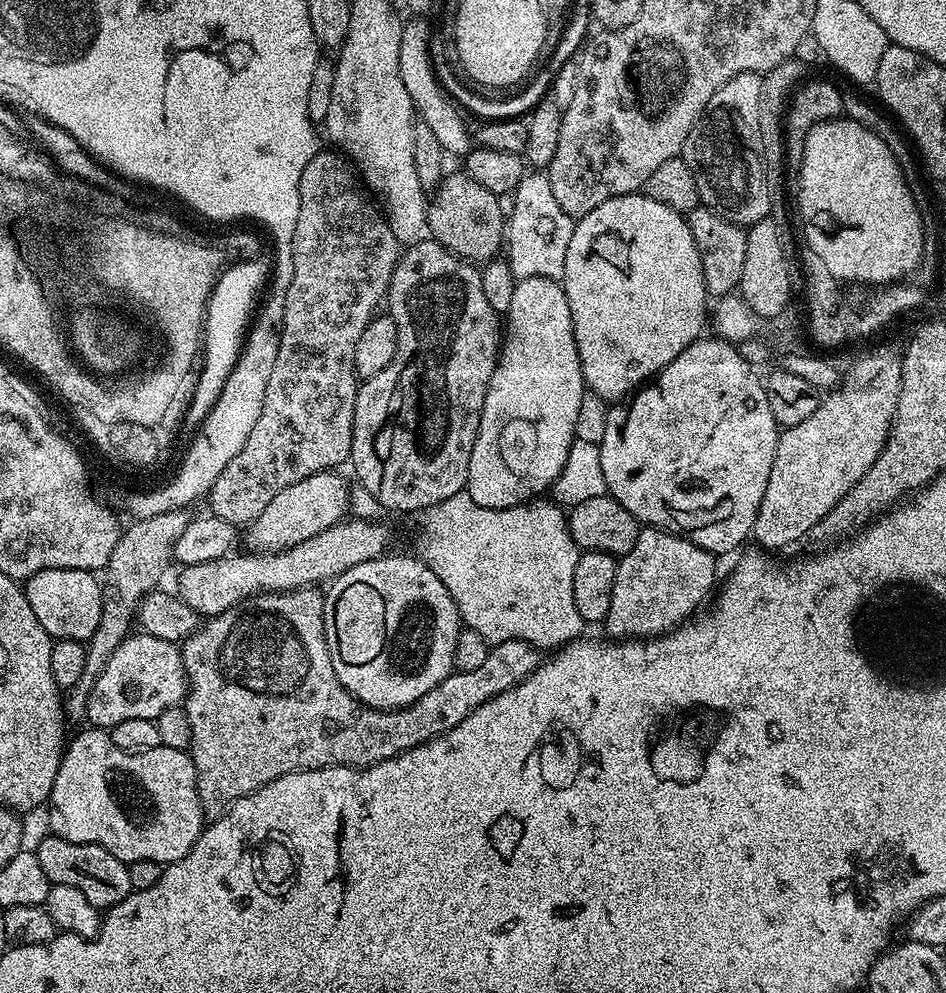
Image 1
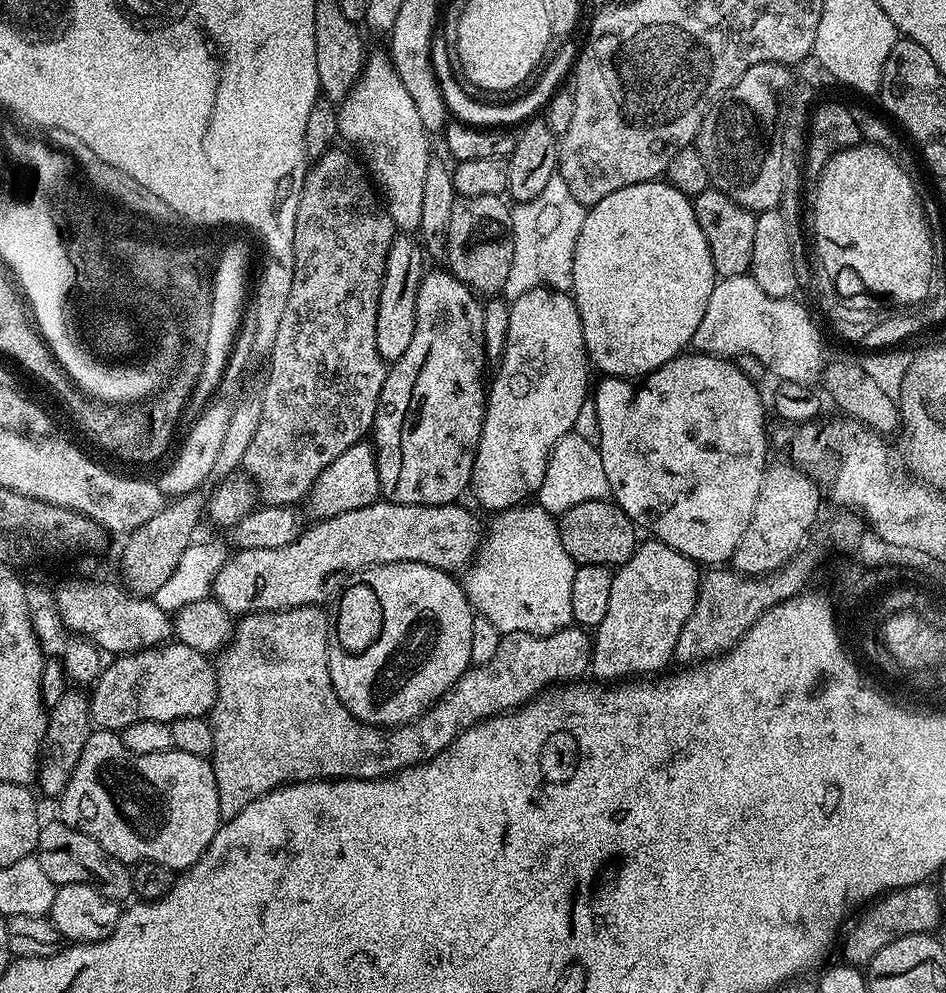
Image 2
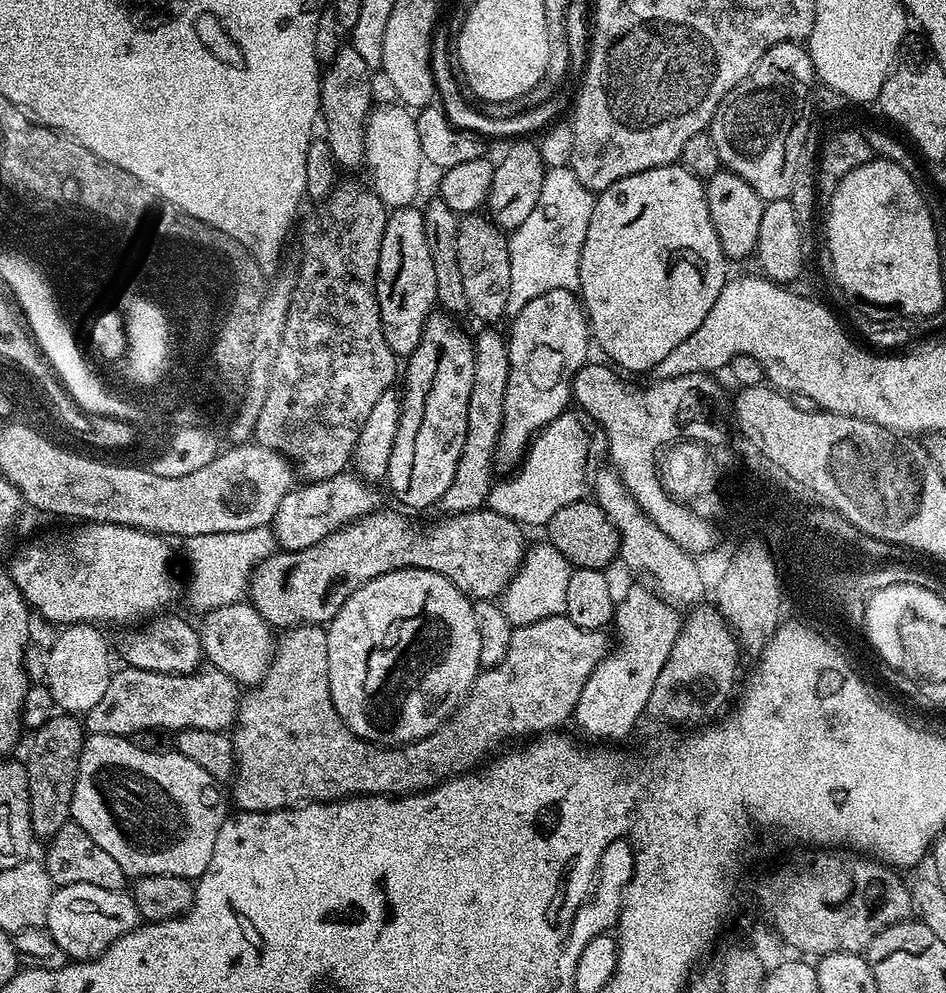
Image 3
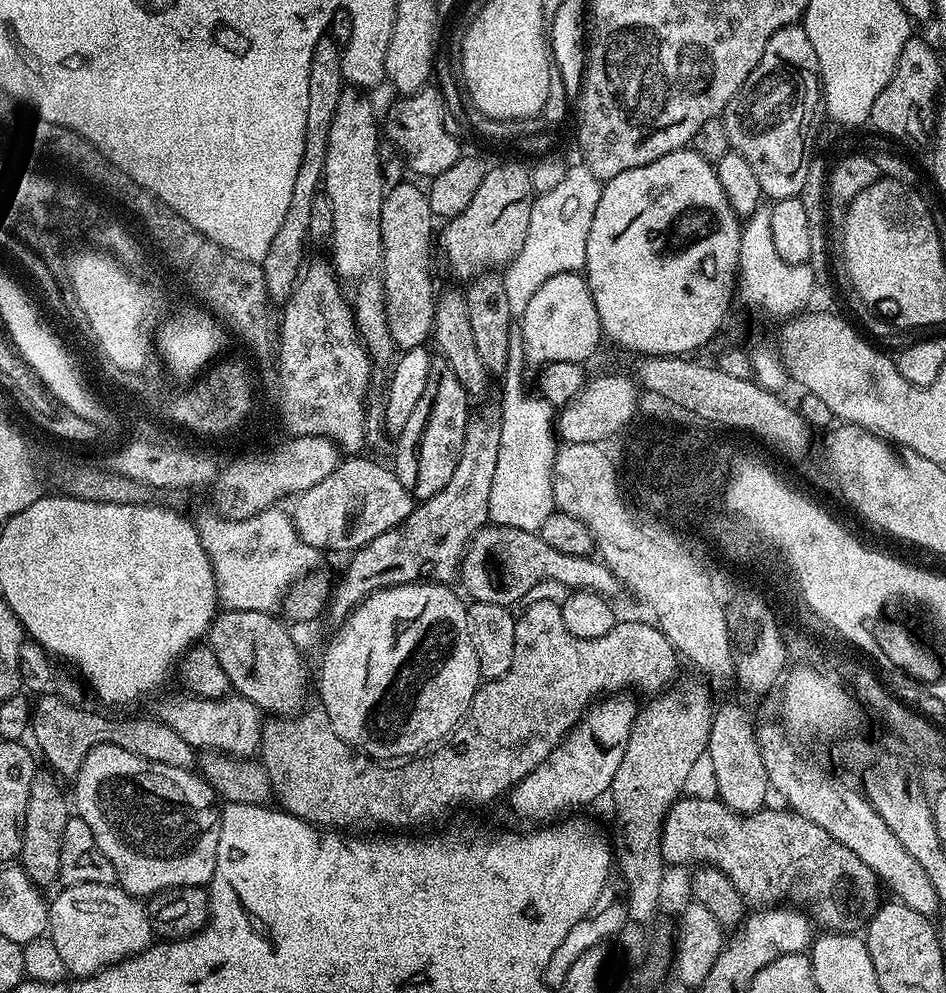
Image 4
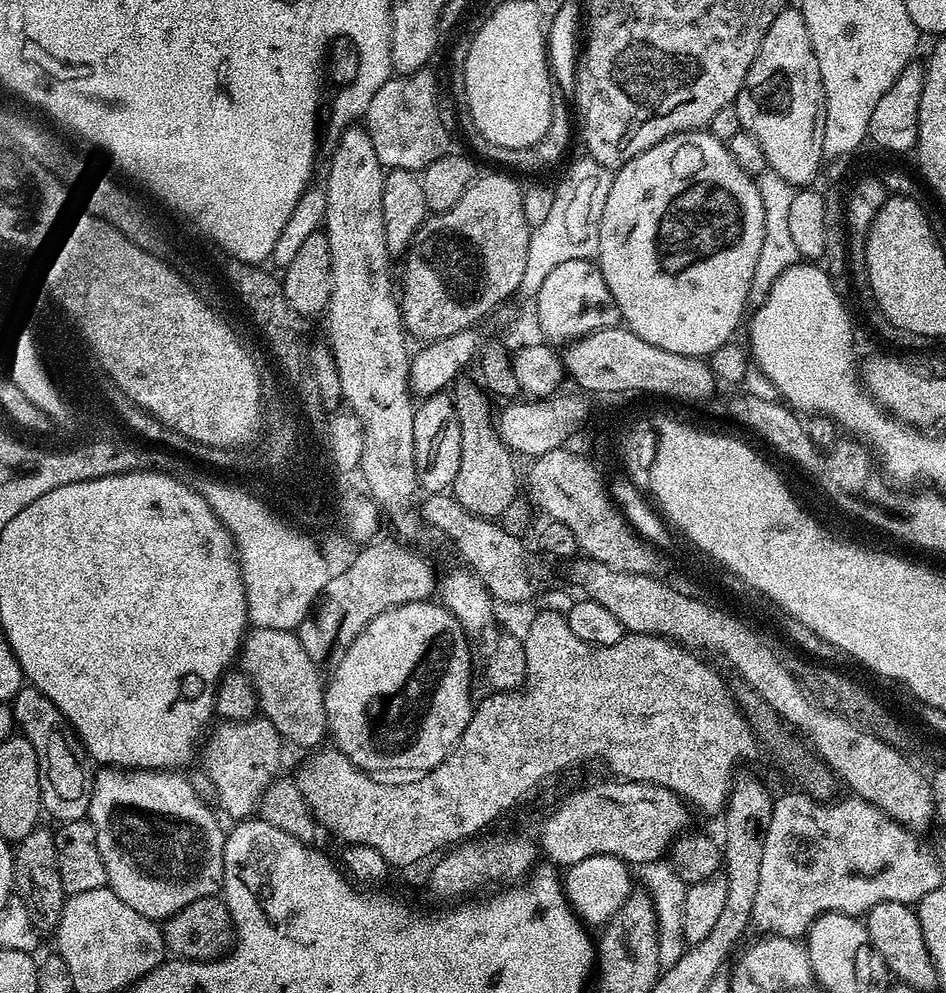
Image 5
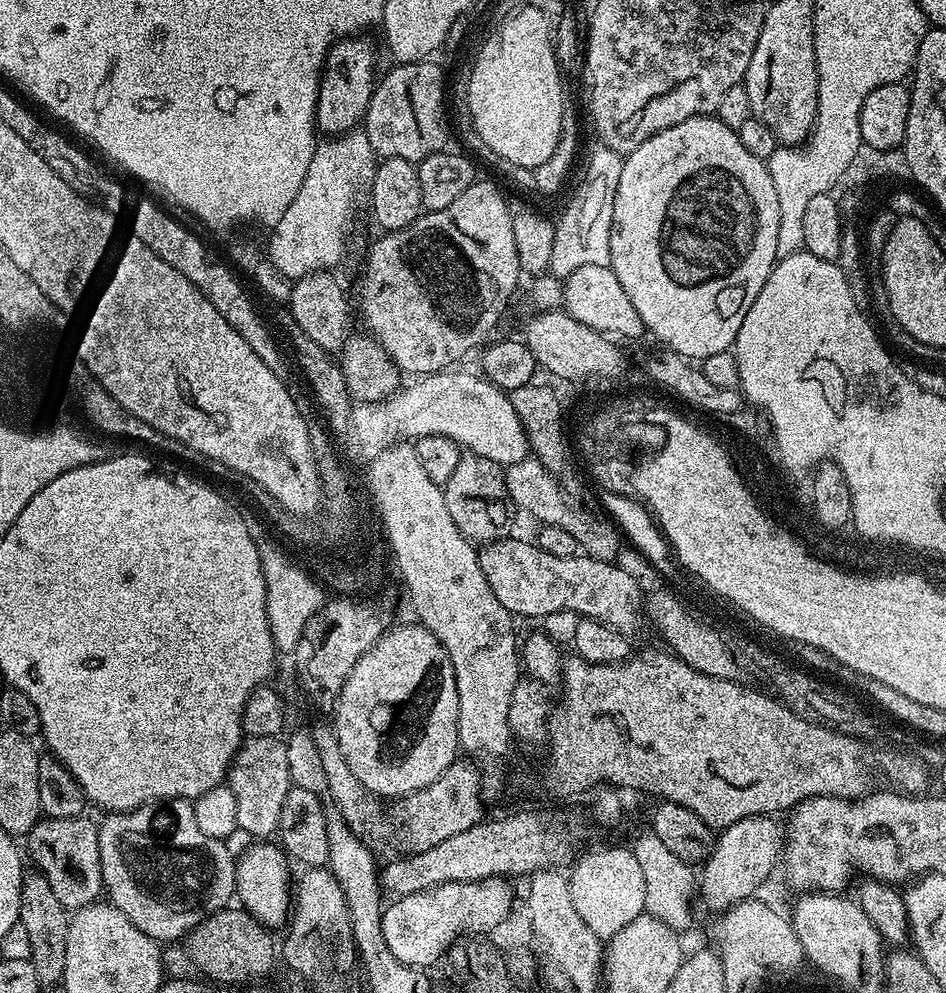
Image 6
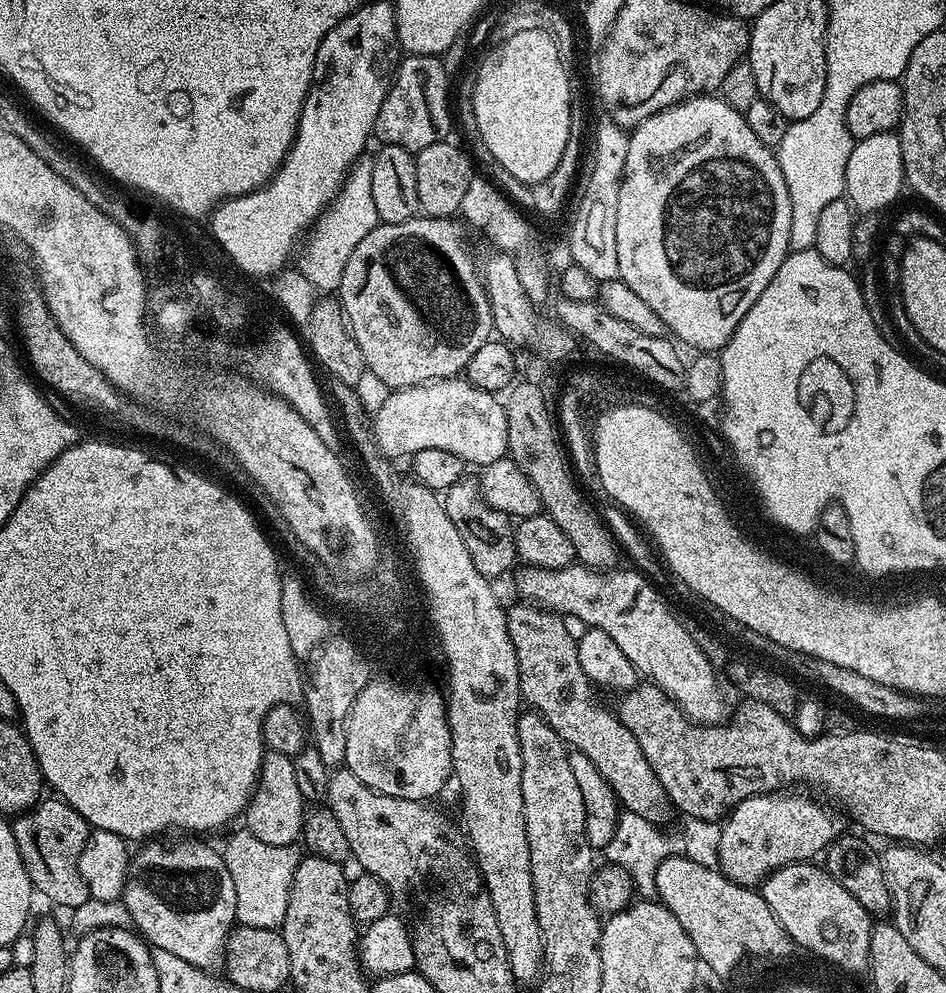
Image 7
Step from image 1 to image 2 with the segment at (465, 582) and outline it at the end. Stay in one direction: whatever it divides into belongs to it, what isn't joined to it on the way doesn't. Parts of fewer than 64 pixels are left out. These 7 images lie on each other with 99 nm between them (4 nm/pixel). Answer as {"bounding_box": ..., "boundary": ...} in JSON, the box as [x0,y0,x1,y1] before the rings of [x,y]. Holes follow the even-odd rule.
{"bounding_box":[462,502,577,636],"boundary":[[[525,502],[491,517],[492,525],[486,528],[482,547],[475,561],[468,565],[462,576],[462,587],[473,609],[490,618],[501,634],[506,632],[533,632],[535,636],[549,636],[573,623],[570,594],[577,564],[562,546],[557,517],[539,502]]]}

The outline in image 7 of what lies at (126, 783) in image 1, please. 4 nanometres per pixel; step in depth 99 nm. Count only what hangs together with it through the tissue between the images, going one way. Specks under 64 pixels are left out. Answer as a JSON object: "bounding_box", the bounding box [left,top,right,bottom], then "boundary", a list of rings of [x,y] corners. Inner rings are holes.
{"bounding_box":[122,838,237,974],"boundary":[[[180,838],[173,848],[167,848],[166,845],[160,844],[164,842],[148,842],[140,848],[131,853],[128,861],[128,876],[124,886],[124,892],[122,895],[122,903],[128,911],[129,921],[134,925],[135,931],[139,933],[141,937],[153,949],[161,948],[166,950],[167,953],[176,954],[179,958],[183,958],[185,962],[188,962],[190,966],[196,966],[201,968],[202,971],[212,974],[215,973],[215,968],[225,963],[226,956],[226,945],[228,942],[228,934],[232,931],[234,925],[237,923],[235,916],[235,892],[233,879],[230,878],[230,872],[226,868],[226,862],[223,860],[221,853],[215,848],[212,849],[208,844],[199,844],[199,839],[196,838]]]}

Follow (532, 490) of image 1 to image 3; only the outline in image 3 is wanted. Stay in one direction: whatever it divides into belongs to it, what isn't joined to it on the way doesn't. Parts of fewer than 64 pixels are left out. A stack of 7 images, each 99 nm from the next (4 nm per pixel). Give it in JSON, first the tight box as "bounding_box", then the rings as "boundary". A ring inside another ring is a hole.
{"bounding_box":[496,290,590,469],"boundary":[[[550,290],[546,294],[538,294],[538,298],[534,298],[534,302],[526,302],[526,306],[522,306],[522,310],[511,321],[512,333],[507,333],[508,353],[510,354],[510,378],[506,378],[506,398],[504,399],[504,417],[502,418],[502,430],[498,438],[498,446],[496,447],[496,464],[499,467],[515,469],[520,461],[524,458],[524,453],[528,451],[528,445],[531,444],[533,436],[541,432],[550,422],[554,422],[554,418],[558,418],[573,403],[572,398],[572,378],[573,374],[579,370],[583,364],[589,363],[588,344],[590,348],[590,329],[588,326],[588,318],[584,311],[583,303],[576,292],[567,292],[566,290]]]}

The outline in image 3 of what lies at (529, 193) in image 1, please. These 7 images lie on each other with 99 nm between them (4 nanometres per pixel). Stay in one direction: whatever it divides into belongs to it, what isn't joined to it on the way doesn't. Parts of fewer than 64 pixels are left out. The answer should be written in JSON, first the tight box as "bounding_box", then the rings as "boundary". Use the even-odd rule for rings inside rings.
{"bounding_box":[504,167,594,318],"boundary":[[[572,167],[549,168],[544,173],[542,194],[538,194],[538,202],[534,210],[526,217],[522,226],[511,229],[508,239],[510,256],[510,286],[506,299],[504,316],[514,318],[526,306],[526,302],[534,302],[538,294],[546,294],[550,290],[566,290],[576,292],[580,287],[580,259],[582,246],[586,242],[586,230],[590,226],[590,214],[594,203],[594,193],[582,186],[574,174]]]}

